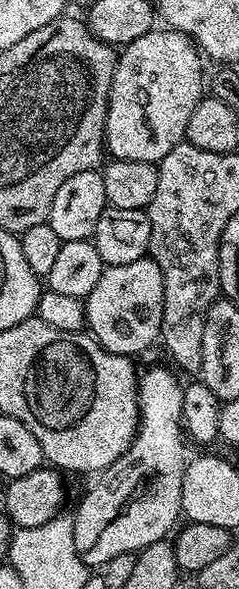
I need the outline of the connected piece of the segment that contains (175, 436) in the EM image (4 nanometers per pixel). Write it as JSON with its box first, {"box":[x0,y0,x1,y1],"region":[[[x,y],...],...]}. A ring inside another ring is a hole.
{"box":[72,365,187,567],"region":[[[153,365],[146,373],[144,370],[140,374],[137,383],[137,402],[141,408],[141,423],[137,426],[137,438],[123,456],[115,459],[115,463],[111,463],[111,467],[94,480],[98,481],[94,483],[93,489],[86,491],[85,498],[78,503],[77,513],[72,514],[75,551],[79,551],[79,559],[87,566],[103,567],[111,559],[115,559],[115,555],[138,554],[151,543],[166,540],[170,536],[169,528],[176,523],[177,517],[182,516],[181,492],[187,464],[187,456],[185,457],[187,437],[181,423],[183,385],[182,382],[177,382],[178,374],[172,368],[169,369]]]}

